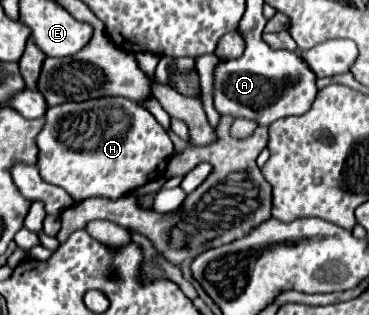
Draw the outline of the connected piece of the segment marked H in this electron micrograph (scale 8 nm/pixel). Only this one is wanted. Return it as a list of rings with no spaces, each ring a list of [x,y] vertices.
[[[98,98],[88,102],[66,102],[60,106],[50,106],[46,110],[46,126],[38,134],[38,170],[42,180],[64,188],[76,202],[90,196],[120,198],[132,192],[136,186],[158,180],[170,162],[174,152],[170,136],[156,122],[156,118],[140,104],[128,102],[128,98]]]

